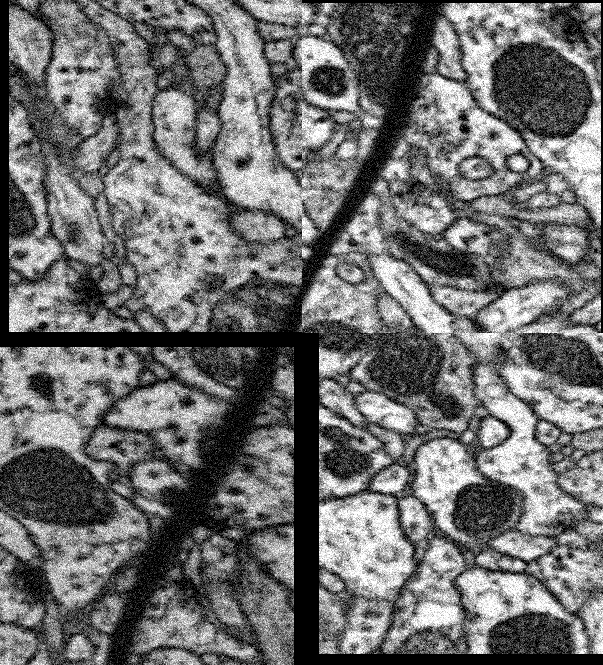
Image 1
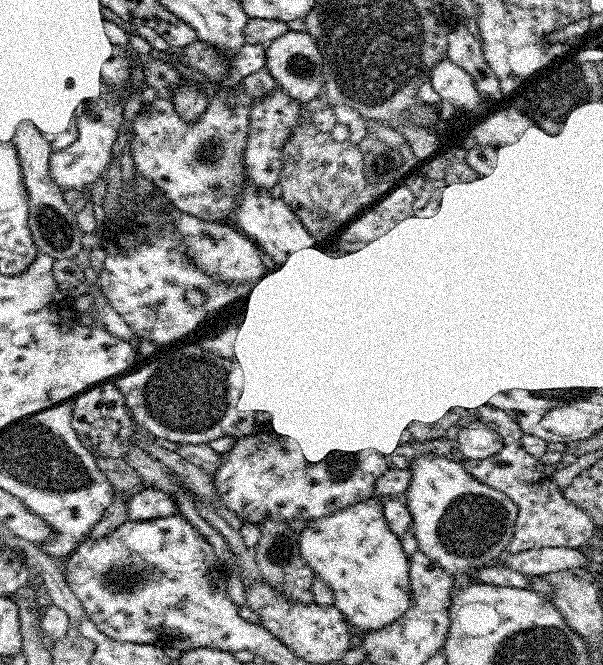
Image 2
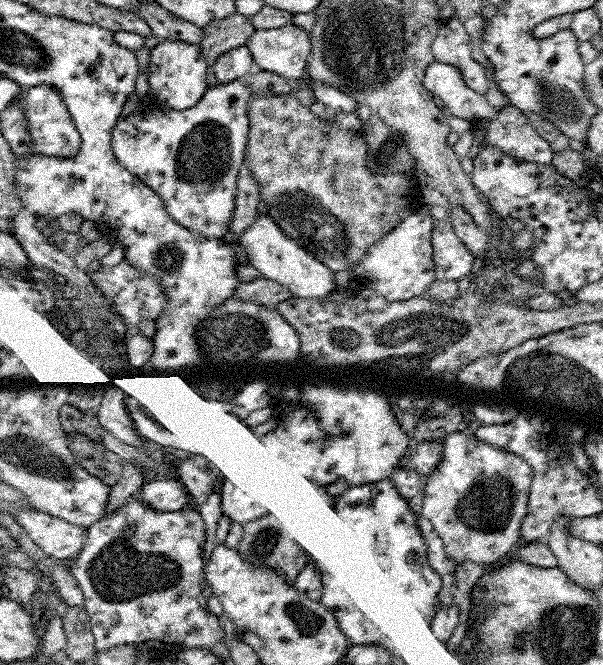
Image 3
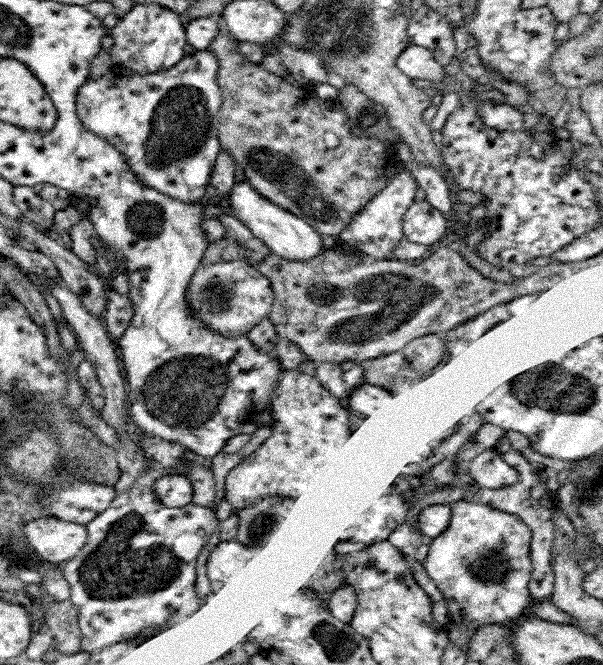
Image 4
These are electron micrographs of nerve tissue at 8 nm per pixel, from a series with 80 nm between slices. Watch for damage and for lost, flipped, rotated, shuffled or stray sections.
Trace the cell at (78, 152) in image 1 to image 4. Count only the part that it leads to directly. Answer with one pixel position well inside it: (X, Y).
(183, 382)

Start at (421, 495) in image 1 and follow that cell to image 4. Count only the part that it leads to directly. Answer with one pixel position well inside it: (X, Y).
(482, 562)

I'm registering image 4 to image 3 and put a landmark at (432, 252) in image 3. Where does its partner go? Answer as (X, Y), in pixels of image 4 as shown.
(409, 217)

